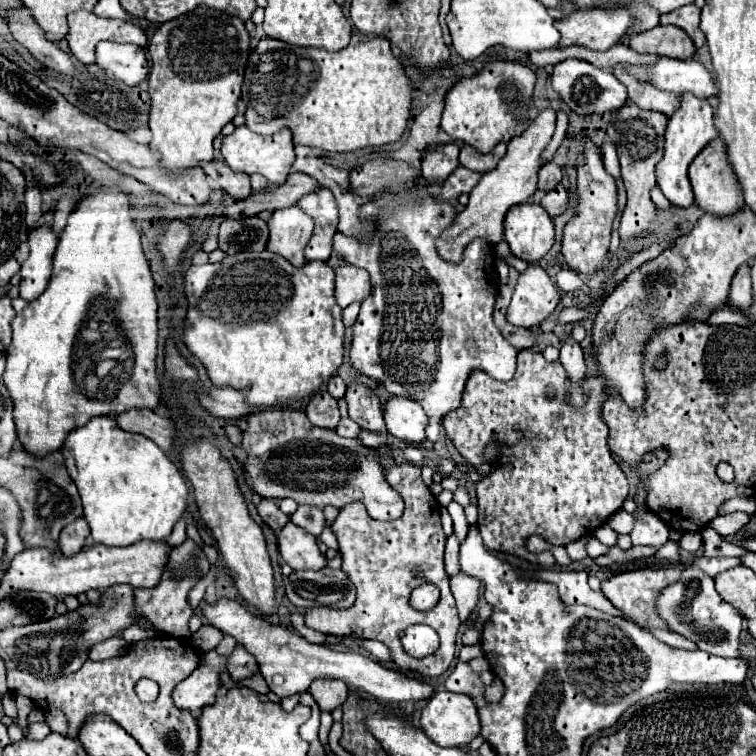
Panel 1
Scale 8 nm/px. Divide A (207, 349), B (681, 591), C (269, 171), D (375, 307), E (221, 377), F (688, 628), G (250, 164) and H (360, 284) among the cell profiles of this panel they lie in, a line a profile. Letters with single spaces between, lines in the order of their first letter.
A E
B F
C G
D
H

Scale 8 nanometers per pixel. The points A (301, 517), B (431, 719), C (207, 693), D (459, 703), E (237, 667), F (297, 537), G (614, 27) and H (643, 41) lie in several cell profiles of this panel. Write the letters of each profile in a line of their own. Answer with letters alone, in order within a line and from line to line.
A
B D
C
E
F
G
H

